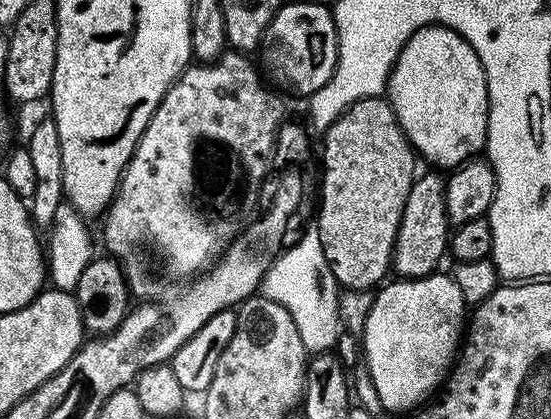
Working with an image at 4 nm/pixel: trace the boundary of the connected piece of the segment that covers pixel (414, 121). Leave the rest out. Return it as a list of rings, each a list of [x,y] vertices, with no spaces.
[[[429,25],[418,29],[398,53],[386,80],[386,98],[398,117],[398,127],[421,160],[436,169],[455,169],[479,156],[488,141],[488,86],[478,53],[448,27]]]

